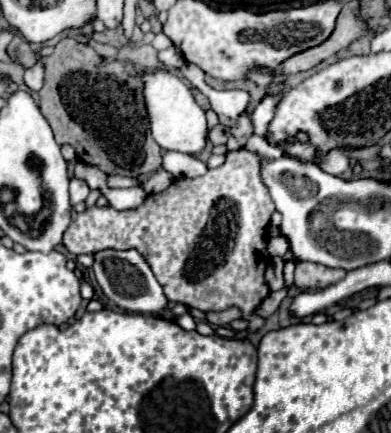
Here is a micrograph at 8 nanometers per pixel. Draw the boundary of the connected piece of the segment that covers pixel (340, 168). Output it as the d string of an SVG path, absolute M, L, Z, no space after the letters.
M330 151L320 167L332 175L342 175L348 169L348 157L342 151Z

